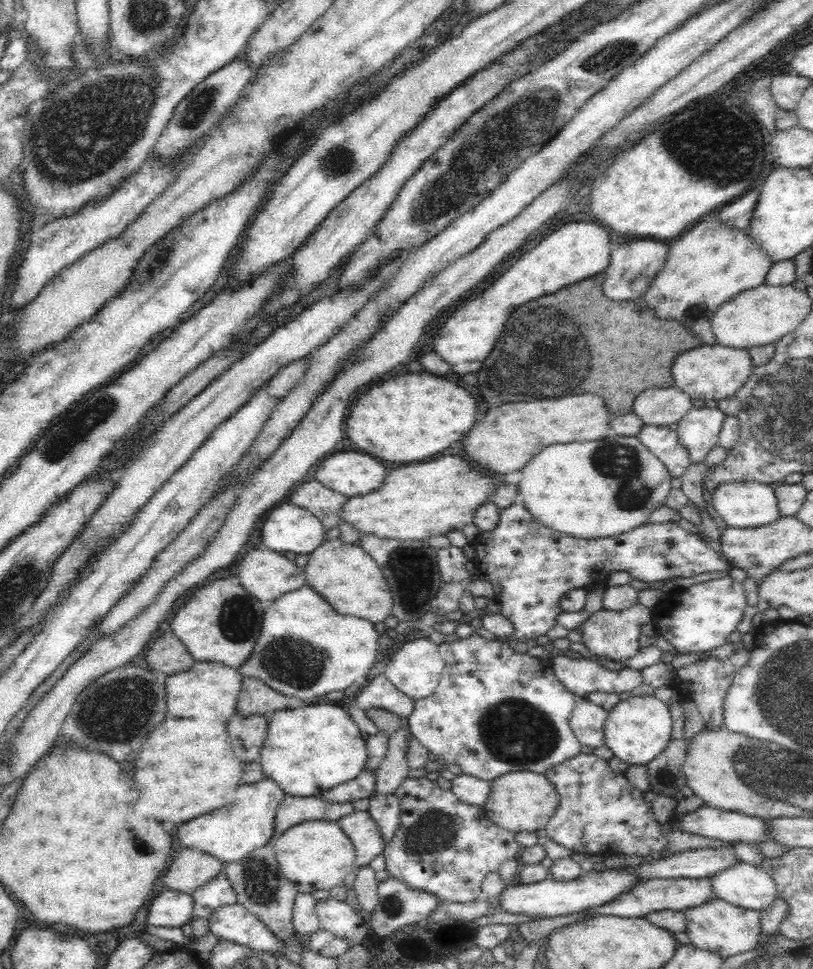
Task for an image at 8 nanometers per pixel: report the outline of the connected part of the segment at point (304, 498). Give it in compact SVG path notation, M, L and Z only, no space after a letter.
M316 479L304 482L288 496L290 503L301 506L317 516L326 530L338 526L342 521L340 511L346 499L347 496L326 488Z

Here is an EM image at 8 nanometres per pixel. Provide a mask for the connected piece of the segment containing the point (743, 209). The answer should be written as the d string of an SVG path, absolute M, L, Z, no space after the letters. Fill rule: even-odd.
M750 190L748 194L736 198L722 208L715 218L721 220L724 224L737 228L738 230L746 230L748 228L752 213L756 204L758 204L758 196L762 190Z

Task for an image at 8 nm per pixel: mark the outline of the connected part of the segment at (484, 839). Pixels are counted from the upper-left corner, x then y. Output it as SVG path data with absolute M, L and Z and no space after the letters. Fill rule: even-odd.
M427 776L425 777L412 777L405 778L400 786L396 789L395 795L398 797L400 805L400 816L398 828L394 832L392 840L384 847L383 854L385 857L385 868L390 872L391 876L402 880L404 884L413 890L428 892L434 897L438 897L438 900L444 900L444 902L450 903L467 903L476 899L479 899L482 896L481 885L482 881L486 878L486 875L498 871L498 868L502 866L502 863L512 859L518 859L520 850L522 846L516 841L514 833L512 831L506 830L496 826L492 820L487 816L483 807L473 804L468 804L458 800L456 795L450 789L442 789L437 781L430 780Z

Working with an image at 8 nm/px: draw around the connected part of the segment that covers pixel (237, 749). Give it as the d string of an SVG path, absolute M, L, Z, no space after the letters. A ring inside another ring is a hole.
M234 713L226 723L234 755L243 762L258 761L267 736L268 716Z

